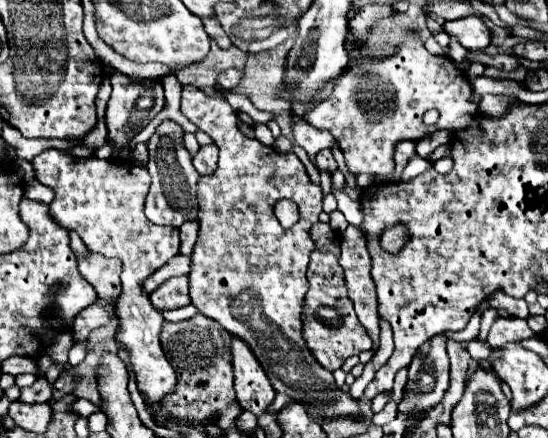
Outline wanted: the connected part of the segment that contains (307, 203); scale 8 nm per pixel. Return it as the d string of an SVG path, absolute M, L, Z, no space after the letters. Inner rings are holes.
M185 85L183 91L181 91L181 113L183 113L191 123L195 123L197 129L205 131L205 133L215 141L215 145L219 147L219 163L217 163L217 169L215 169L213 173L209 173L209 175L201 175L199 181L197 181L197 201L199 201L199 215L197 215L197 217L199 217L201 229L199 229L199 237L197 237L197 243L195 243L195 247L193 247L193 253L191 253L191 273L189 273L189 281L191 281L191 303L199 309L201 315L215 319L223 329L227 329L229 333L237 333L237 337L245 337L245 341L249 341L249 345L253 345L253 351L257 353L257 359L261 361L261 367L265 369L265 373L267 373L267 377L269 377L269 381L271 381L271 385L273 385L273 389L275 389L277 393L285 393L285 395L289 395L291 399L295 399L295 401L299 401L299 403L305 403L305 405L321 405L321 407L325 407L323 411L307 411L309 417L313 417L313 419L315 419L315 417L327 417L327 413L331 413L331 415L353 415L353 417L357 417L355 405L349 403L349 401L351 401L349 397L311 397L311 395L325 395L327 391L337 391L339 387L335 385L333 375L331 375L331 373L325 373L325 369L321 369L321 365L317 365L317 361L313 361L313 355L309 353L309 349L307 349L307 345L305 345L305 341L303 341L303 337L301 337L301 319L299 319L299 317L301 317L303 297L305 297L307 287L309 287L309 285L307 285L305 271L307 271L307 267L309 267L309 255L311 255L313 249L315 249L315 241L311 239L309 231L311 231L311 227L319 221L319 213L323 211L323 209L321 209L321 205L323 205L321 187L315 185L315 183L311 181L311 177L307 175L303 163L299 161L299 157L297 157L295 153L281 153L281 151L277 151L275 147L267 147L267 145L263 145L263 143L259 143L257 139L245 137L245 135L239 131L239 127L237 127L237 111L235 111L229 103L225 103L223 97L205 97L205 93L203 93L201 89L197 89L195 85ZM279 199L295 201L297 207L299 207L299 221L297 221L291 229L283 229L283 227L279 225L277 217L273 215L273 207L275 207L275 203L277 203Z

